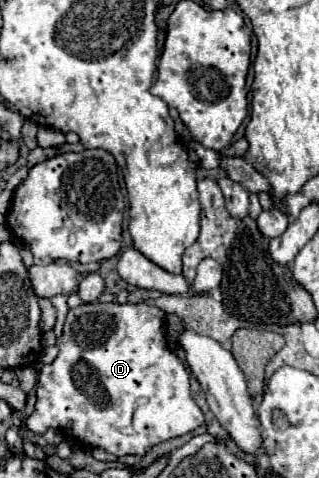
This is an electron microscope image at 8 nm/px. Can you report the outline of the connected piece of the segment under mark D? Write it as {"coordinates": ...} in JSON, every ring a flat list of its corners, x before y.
{"coordinates":[[95,302,95,304,83,304,79,308,69,310,67,320,65,320,65,328,63,328,63,336,57,340,59,354,51,364,41,368,39,382,37,382,37,404,35,404,35,412,25,422,27,428,31,432,35,432,35,434,43,434,47,428,57,428,59,432,63,432,69,438,79,440,81,444,103,448,103,450,107,450,107,452,111,452,115,456,125,456,125,454,145,456,153,446,157,446,157,444,161,444,165,440,171,440,175,436,183,436,183,434,199,428,203,424,203,414,201,414,199,406,193,402,193,398,191,398,189,374,187,374,183,362,165,346,163,326,165,326,165,312,159,310,157,306,149,306,149,304,115,304,115,302,101,304,101,302]]}

